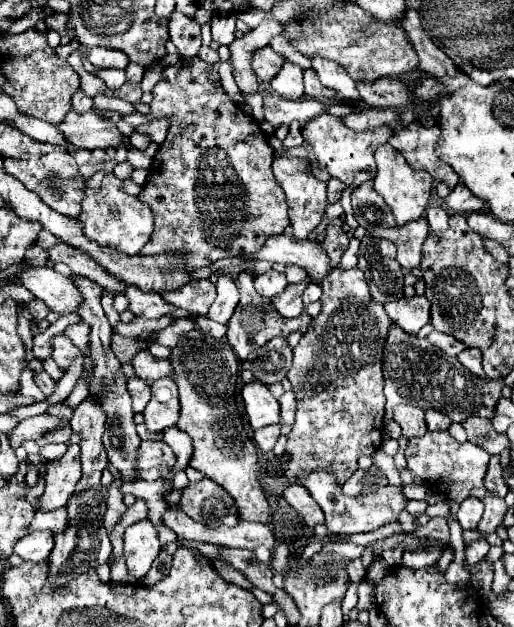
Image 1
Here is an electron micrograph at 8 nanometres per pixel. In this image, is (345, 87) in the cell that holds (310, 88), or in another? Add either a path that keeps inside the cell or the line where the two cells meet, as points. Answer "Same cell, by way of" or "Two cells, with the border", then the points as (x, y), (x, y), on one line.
Two cells, with the border (312, 68), (318, 74), (318, 77), (320, 78), (322, 85), (324, 85), (324, 87), (329, 87), (330, 89), (333, 89), (336, 92), (336, 98)

